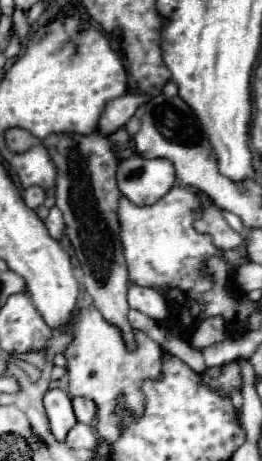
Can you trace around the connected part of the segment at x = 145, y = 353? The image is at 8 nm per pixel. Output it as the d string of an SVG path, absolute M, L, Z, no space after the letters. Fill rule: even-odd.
M86 307L78 313L74 323L74 339L66 349L66 369L70 377L70 395L92 399L98 407L96 413L96 431L98 435L112 445L112 441L120 439L120 433L126 425L128 417L142 417L144 413L144 393L142 383L146 379L162 377L162 349L156 341L152 341L146 333L134 331L138 347L136 351L126 351L120 331L106 323L96 307Z

